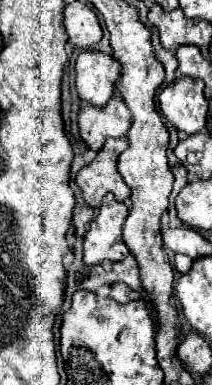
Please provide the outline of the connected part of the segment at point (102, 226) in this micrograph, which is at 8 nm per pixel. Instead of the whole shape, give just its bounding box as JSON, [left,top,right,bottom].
[84,195,128,265]

